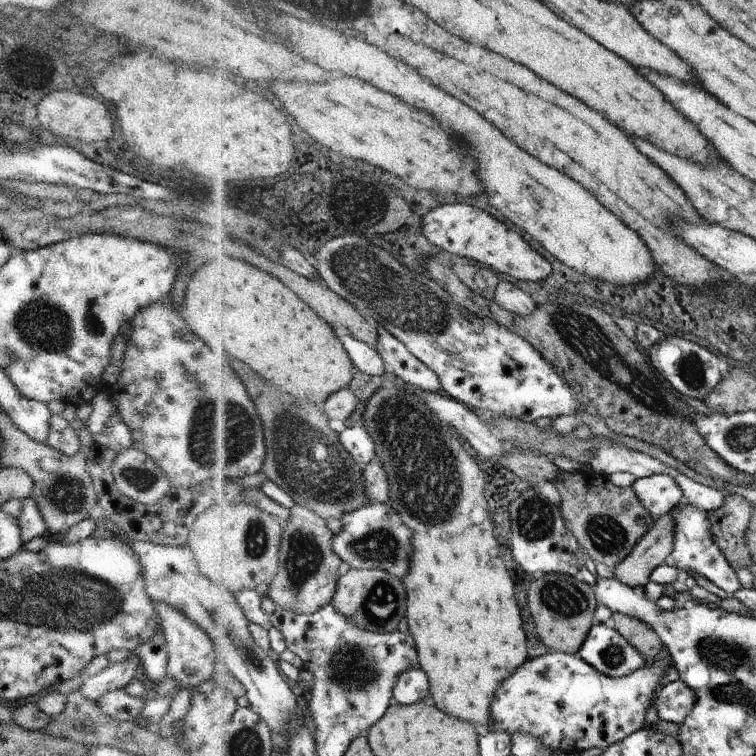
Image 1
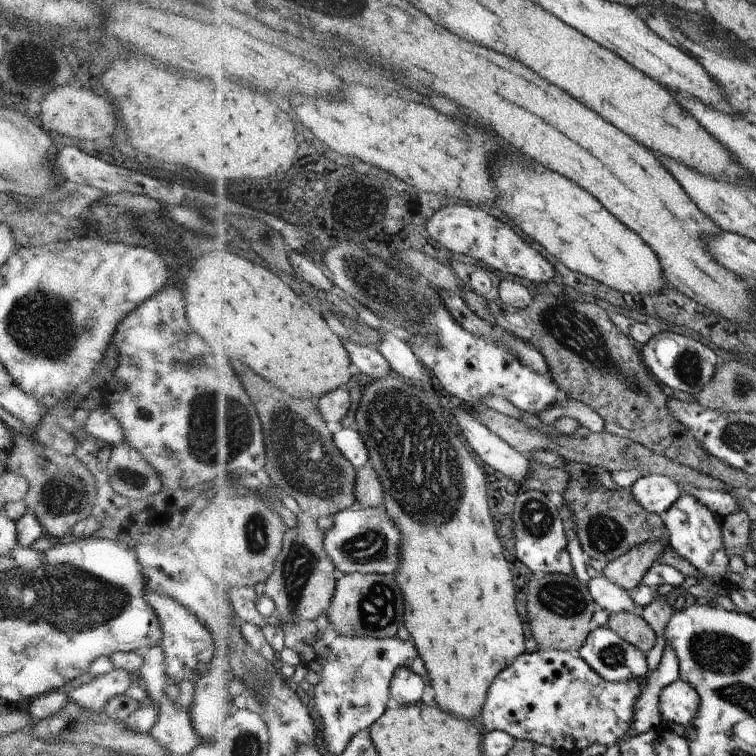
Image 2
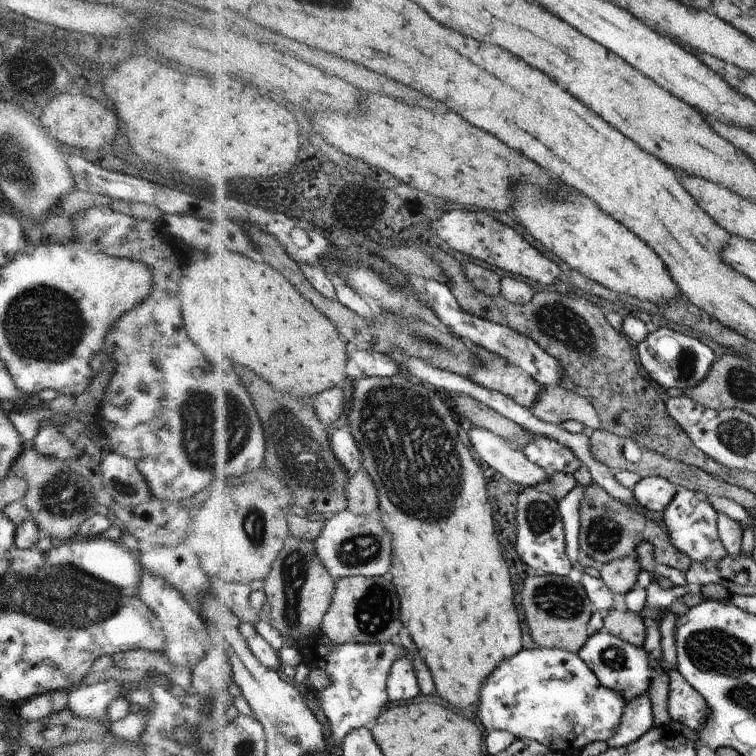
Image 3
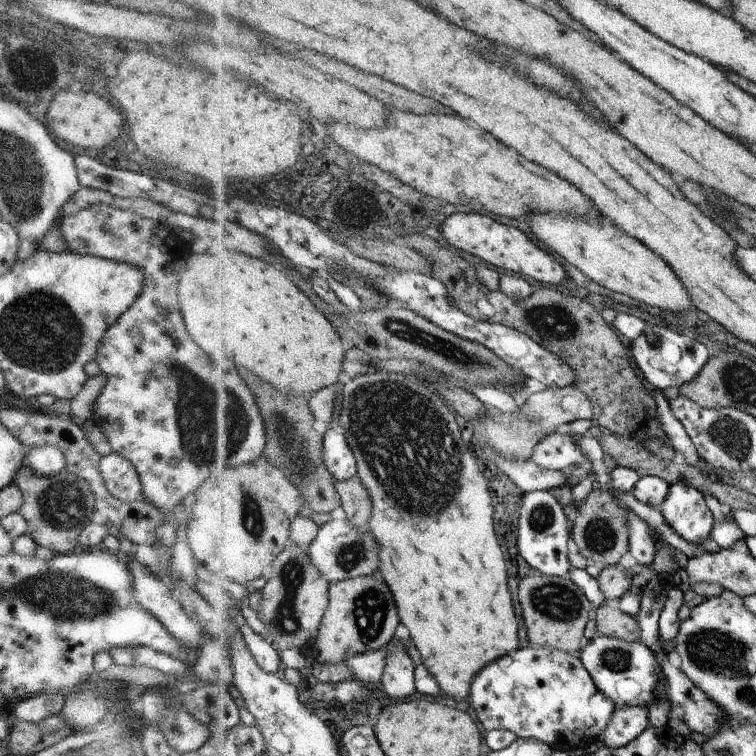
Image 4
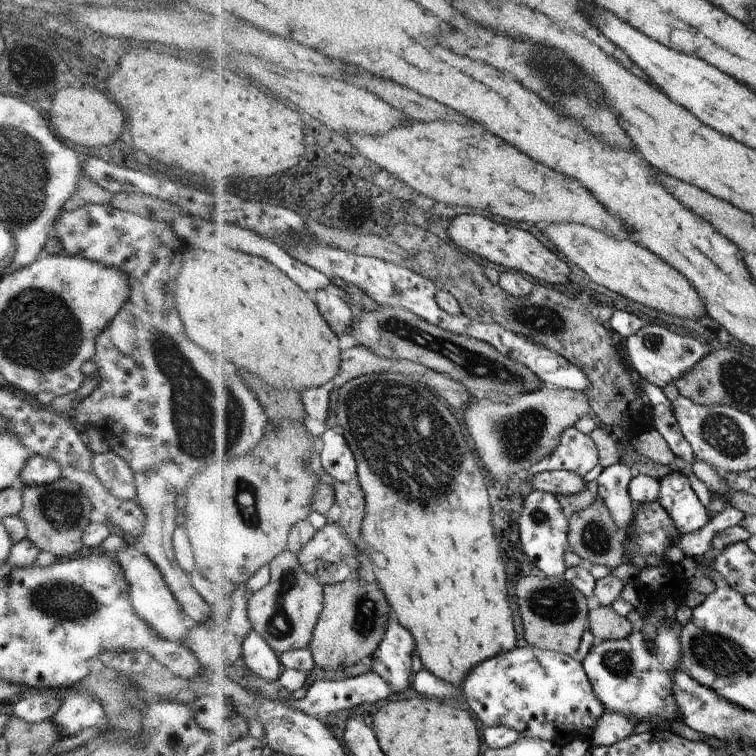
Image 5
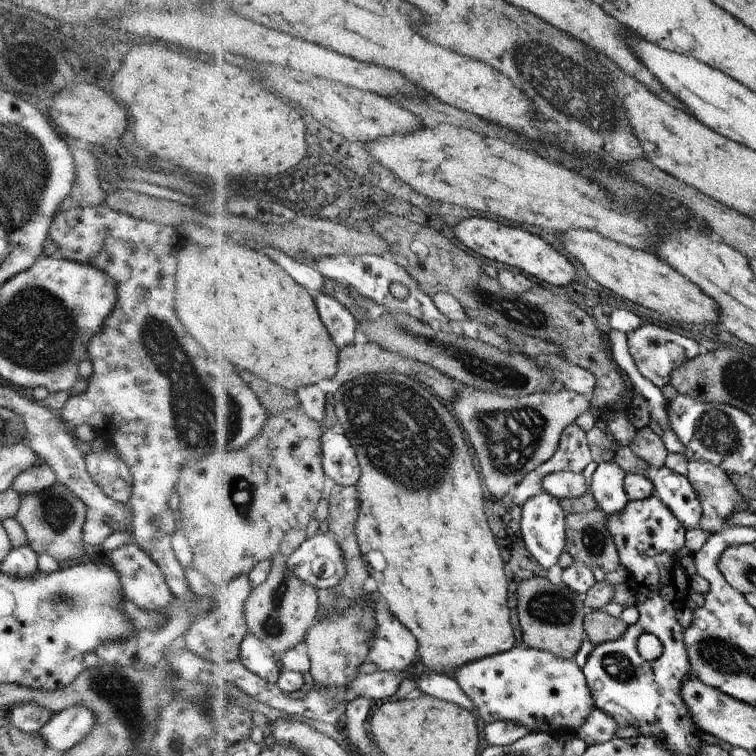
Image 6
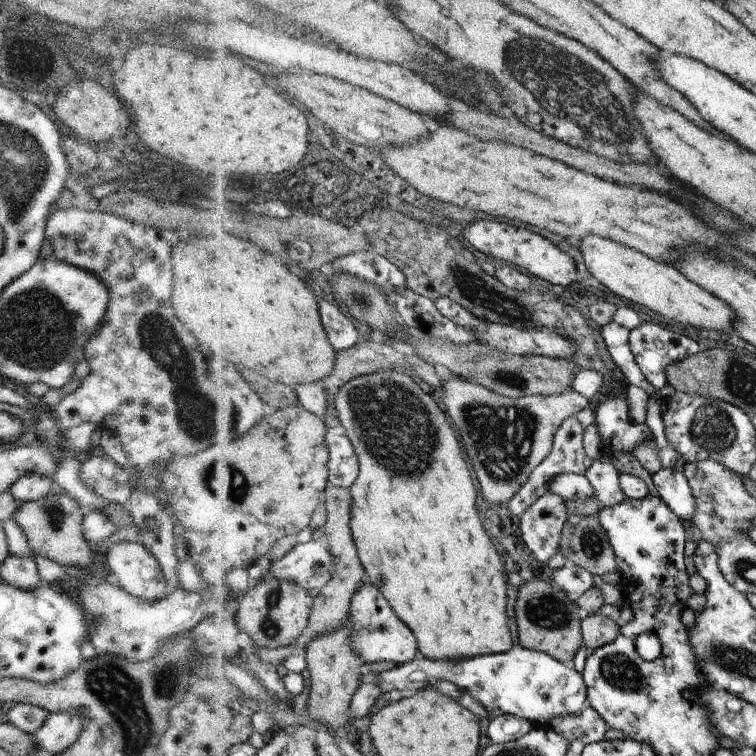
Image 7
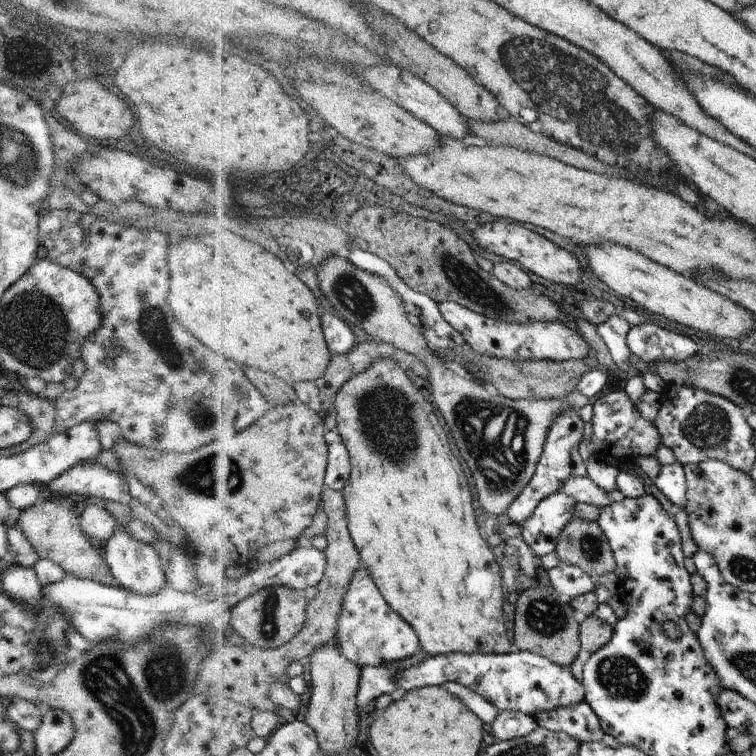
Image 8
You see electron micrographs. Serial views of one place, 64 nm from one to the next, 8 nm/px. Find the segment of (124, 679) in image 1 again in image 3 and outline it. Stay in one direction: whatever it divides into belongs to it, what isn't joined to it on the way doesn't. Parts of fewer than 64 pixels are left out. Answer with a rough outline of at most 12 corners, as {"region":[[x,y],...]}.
{"region":[[107,677],[69,691],[66,708],[106,722],[106,709],[124,683]]}

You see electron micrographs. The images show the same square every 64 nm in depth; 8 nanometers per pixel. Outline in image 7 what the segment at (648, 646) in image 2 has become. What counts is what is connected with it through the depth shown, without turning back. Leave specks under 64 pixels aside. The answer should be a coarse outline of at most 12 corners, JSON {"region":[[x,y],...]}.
{"region":[[600,611],[584,617],[584,647],[616,640],[623,628]]}

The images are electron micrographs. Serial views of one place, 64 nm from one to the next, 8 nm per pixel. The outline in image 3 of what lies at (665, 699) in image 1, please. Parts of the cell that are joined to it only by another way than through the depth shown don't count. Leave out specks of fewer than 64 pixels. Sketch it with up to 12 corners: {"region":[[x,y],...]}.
{"region":[[674,668],[668,714],[692,730],[708,716],[706,700]]}

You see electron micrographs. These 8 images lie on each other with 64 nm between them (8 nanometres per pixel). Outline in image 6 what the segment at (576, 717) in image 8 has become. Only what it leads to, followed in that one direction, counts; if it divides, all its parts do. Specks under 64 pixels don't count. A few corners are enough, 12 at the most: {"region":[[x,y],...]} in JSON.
{"region":[[595,707],[580,728],[564,734],[590,746],[612,740],[618,727]]}

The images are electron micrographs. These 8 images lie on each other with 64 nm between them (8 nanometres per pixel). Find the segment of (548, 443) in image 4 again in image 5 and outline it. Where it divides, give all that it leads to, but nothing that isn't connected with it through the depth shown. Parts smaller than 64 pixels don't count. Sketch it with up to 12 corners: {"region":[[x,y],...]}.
{"region":[[574,425],[560,434],[558,448],[518,482],[520,499],[534,488],[538,472],[567,470],[583,477],[599,464],[590,435]]}

